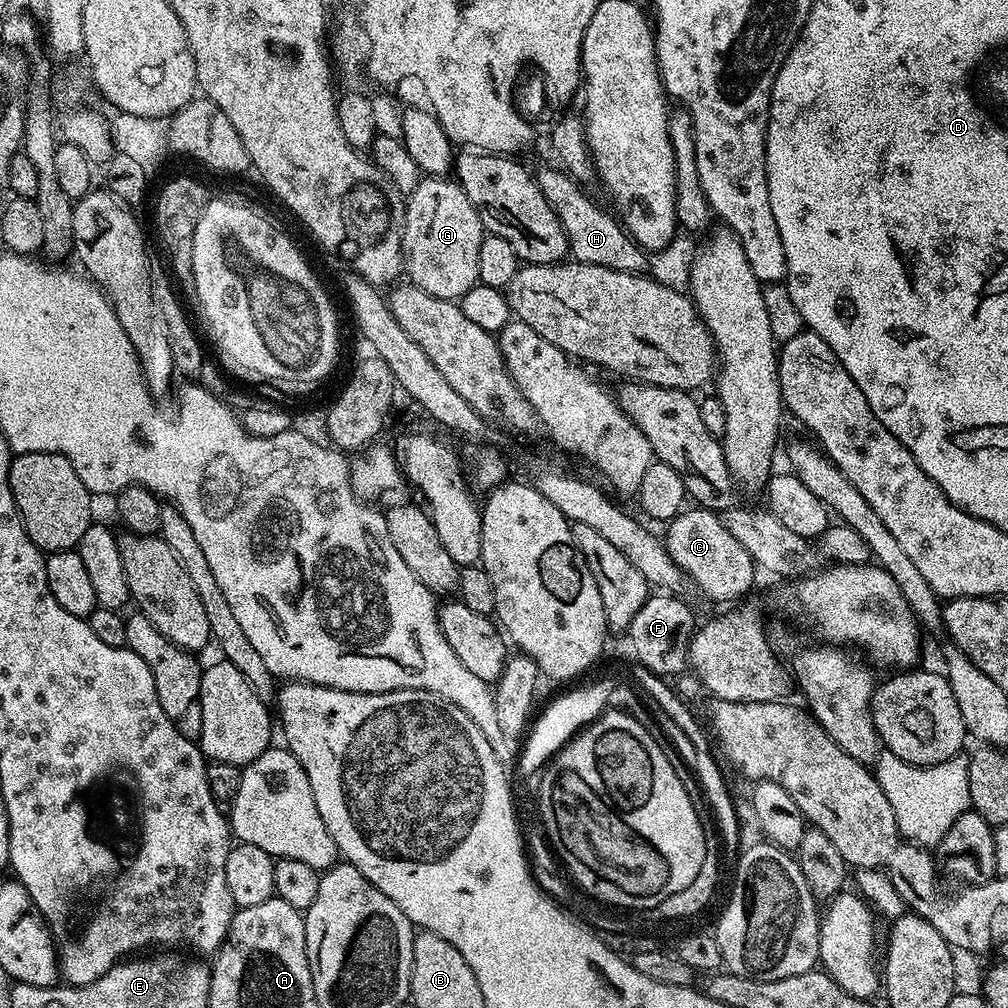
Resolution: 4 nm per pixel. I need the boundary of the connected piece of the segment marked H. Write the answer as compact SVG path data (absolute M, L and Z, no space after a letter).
M559 167L556 168L544 168L541 172L537 171L535 177L542 194L546 194L546 202L550 202L550 210L554 210L554 214L558 214L562 222L571 259L578 264L597 264L623 272L639 273L647 269L649 257L628 235L619 219L611 211L603 212L580 189L583 187L577 181Z

